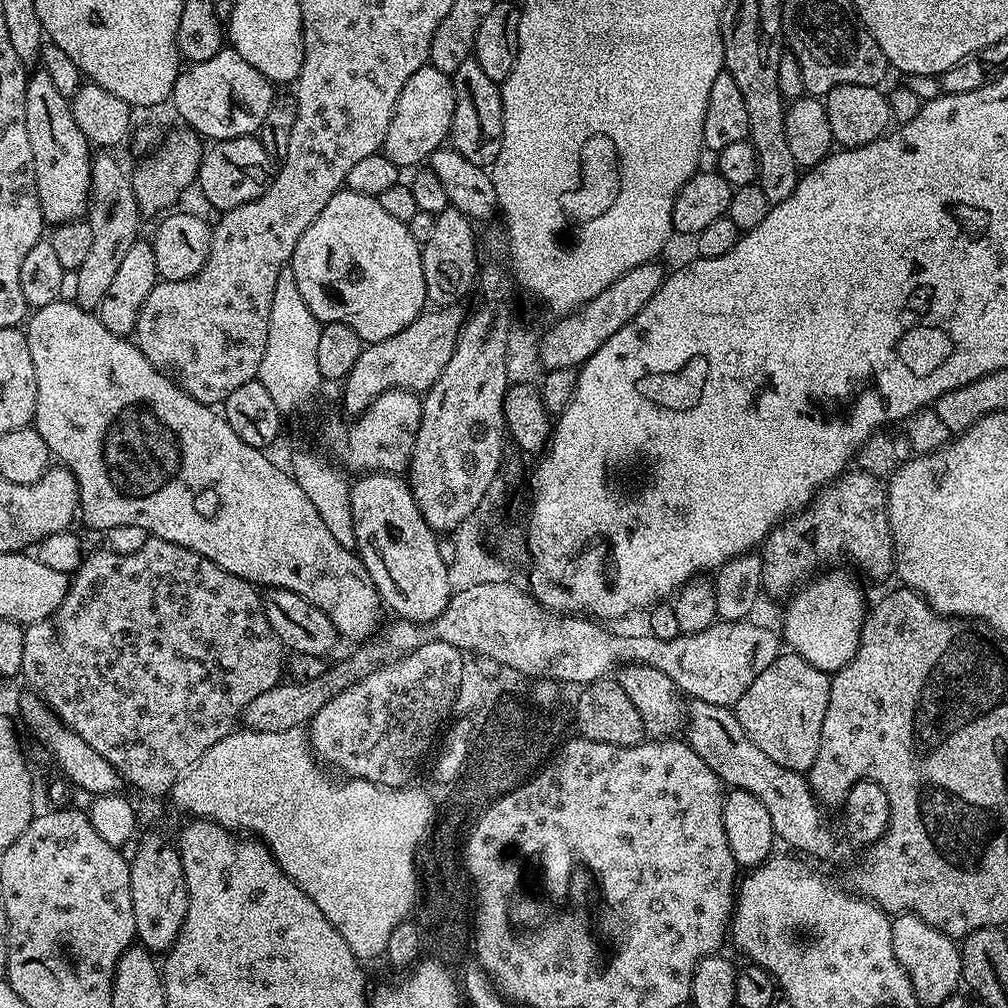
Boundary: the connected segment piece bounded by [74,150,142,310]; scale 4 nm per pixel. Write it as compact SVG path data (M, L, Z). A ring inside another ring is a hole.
M100 150L92 158L92 195L88 201L86 219L94 234L90 255L74 275L78 278L75 303L89 310L99 309L111 280L115 277L124 255L141 235L142 213L137 206L136 195L129 169L123 168L108 150Z

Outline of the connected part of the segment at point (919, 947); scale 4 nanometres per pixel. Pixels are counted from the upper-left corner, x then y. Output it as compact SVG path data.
M902 912L891 917L894 954L898 962L908 971L914 986L914 994L921 1005L939 1006L946 1002L962 984L962 958L960 944L942 930L930 926L913 912Z

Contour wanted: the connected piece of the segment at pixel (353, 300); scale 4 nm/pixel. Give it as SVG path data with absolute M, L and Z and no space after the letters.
M341 190L326 202L322 214L318 214L318 218L306 226L302 238L298 238L290 267L294 270L302 302L310 306L310 314L314 314L321 325L342 322L350 326L365 344L373 344L394 338L398 330L406 330L406 326L425 311L428 295L421 251L422 245L414 242L408 225L382 210L377 197Z

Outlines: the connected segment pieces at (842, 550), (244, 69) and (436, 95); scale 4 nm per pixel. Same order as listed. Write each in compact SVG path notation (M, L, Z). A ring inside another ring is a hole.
M859 470L845 471L843 476L832 481L827 488L821 488L807 508L789 515L777 524L764 539L758 555L762 562L763 591L767 595L769 592L772 596L784 596L783 598L791 597L817 570L835 565L832 564L835 560L849 560L850 563L857 564L872 580L880 580L888 575L891 577L894 572L894 549L888 521L888 497L881 477Z
M224 46L218 54L214 54L214 58L188 64L181 71L172 87L170 104L176 107L177 114L184 119L181 121L197 136L215 142L259 133L262 118L266 118L273 99L272 81L258 74L258 70L254 70L242 54L235 52L231 46Z
M431 66L414 70L410 74L410 82L402 86L402 94L398 94L398 102L394 110L394 118L390 118L390 130L386 130L383 153L390 162L394 162L402 170L415 169L429 159L432 153L449 139L454 118L454 86L451 75Z

